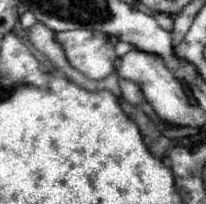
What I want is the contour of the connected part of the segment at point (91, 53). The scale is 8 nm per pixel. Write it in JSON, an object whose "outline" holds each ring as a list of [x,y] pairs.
{"outline":[[[60,31],[54,33],[54,39],[64,47],[68,63],[88,79],[100,81],[114,73],[114,45],[108,35],[102,35],[102,31]]]}

